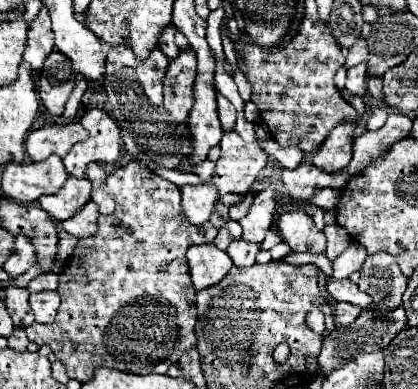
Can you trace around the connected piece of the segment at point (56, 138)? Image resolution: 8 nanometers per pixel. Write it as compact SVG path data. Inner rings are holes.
M81 123L67 125L45 125L41 129L33 129L25 141L25 149L33 161L43 161L51 153L65 157L71 145L83 141L87 131Z

